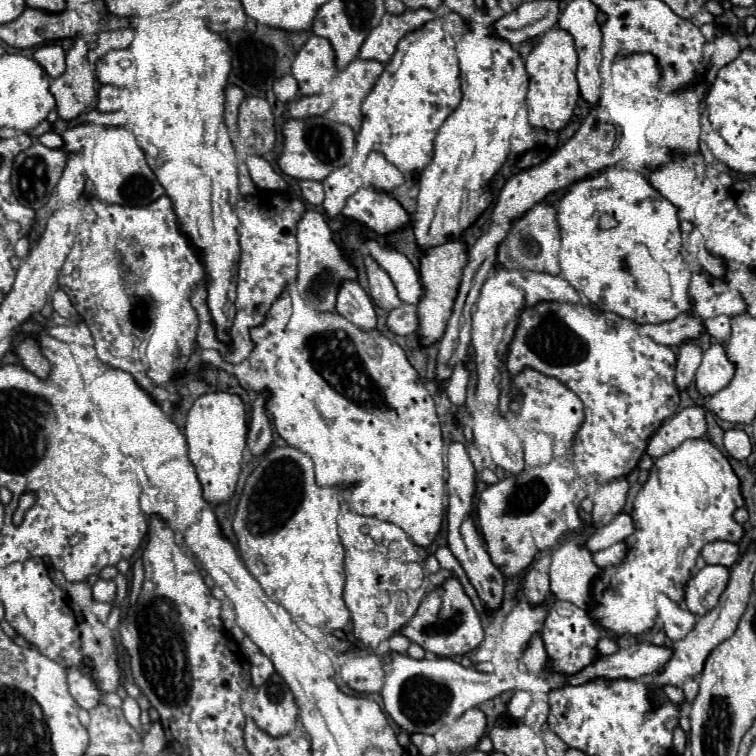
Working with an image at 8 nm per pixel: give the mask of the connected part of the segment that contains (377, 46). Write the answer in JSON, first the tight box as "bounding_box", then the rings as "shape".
{"bounding_box":[360,9,436,63],"shape":[[[406,9],[402,15],[386,13],[378,27],[370,31],[364,45],[360,47],[360,59],[374,59],[380,63],[388,63],[396,51],[396,45],[408,33],[424,27],[424,23],[436,17],[434,11],[428,9]]]}

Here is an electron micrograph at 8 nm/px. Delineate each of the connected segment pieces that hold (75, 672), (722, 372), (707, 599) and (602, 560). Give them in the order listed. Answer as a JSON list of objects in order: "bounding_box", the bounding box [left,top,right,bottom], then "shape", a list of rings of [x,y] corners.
[{"bounding_box":[68,667,100,711],"shape":[[[76,667],[68,669],[68,687],[70,687],[70,695],[74,697],[74,701],[78,703],[80,709],[90,711],[92,707],[96,707],[100,703],[98,687],[92,683],[92,679],[82,675],[80,669],[76,669]]]},{"bounding_box":[696,343,736,397],"shape":[[[722,343],[712,345],[708,351],[704,351],[702,363],[696,371],[698,393],[702,393],[704,397],[718,393],[728,385],[728,381],[732,381],[734,371],[736,365],[732,365],[732,361],[728,359],[724,345]]]},{"bounding_box":[684,565,730,617],"shape":[[[706,565],[704,569],[696,571],[686,583],[684,603],[688,611],[698,617],[712,611],[728,585],[728,573],[730,571],[722,565]]]},{"bounding_box":[592,543,626,567],"shape":[[[616,543],[616,545],[612,545],[612,547],[604,549],[604,551],[594,553],[592,559],[594,559],[594,563],[598,567],[610,567],[610,565],[620,563],[624,559],[624,555],[626,555],[626,543]]]}]

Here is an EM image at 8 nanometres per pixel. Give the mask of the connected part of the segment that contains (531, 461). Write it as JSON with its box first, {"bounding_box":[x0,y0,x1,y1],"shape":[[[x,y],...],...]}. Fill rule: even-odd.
{"bounding_box":[524,429,554,465],"shape":[[[528,429],[528,435],[524,439],[524,459],[526,465],[546,465],[554,459],[554,445],[552,437],[548,433],[538,433]]]}

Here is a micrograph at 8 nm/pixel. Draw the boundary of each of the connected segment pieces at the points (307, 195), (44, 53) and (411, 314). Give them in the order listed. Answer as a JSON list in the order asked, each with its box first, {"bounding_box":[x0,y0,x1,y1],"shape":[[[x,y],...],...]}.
[{"bounding_box":[300,181,324,205],"shape":[[[300,181],[300,197],[308,205],[320,205],[324,201],[324,189],[320,181]]]},{"bounding_box":[34,45,66,79],"shape":[[[44,45],[34,51],[34,59],[44,67],[44,71],[54,79],[60,77],[66,69],[64,65],[64,49],[60,45]]]},{"bounding_box":[386,303,418,335],"shape":[[[402,303],[400,307],[392,309],[388,313],[388,319],[386,319],[386,325],[388,329],[394,333],[394,335],[410,335],[418,329],[418,317],[416,317],[416,305],[406,305]]]}]

